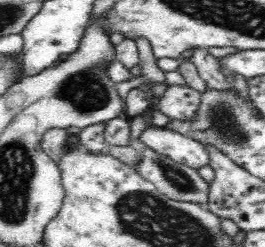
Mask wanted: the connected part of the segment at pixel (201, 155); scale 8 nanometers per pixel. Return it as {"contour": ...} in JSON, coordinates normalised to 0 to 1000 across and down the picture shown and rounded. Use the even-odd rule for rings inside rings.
{"contour":[[[566,506],[528,543],[525,567],[589,615],[743,692],[796,664],[785,599],[725,559],[642,526]]]}

